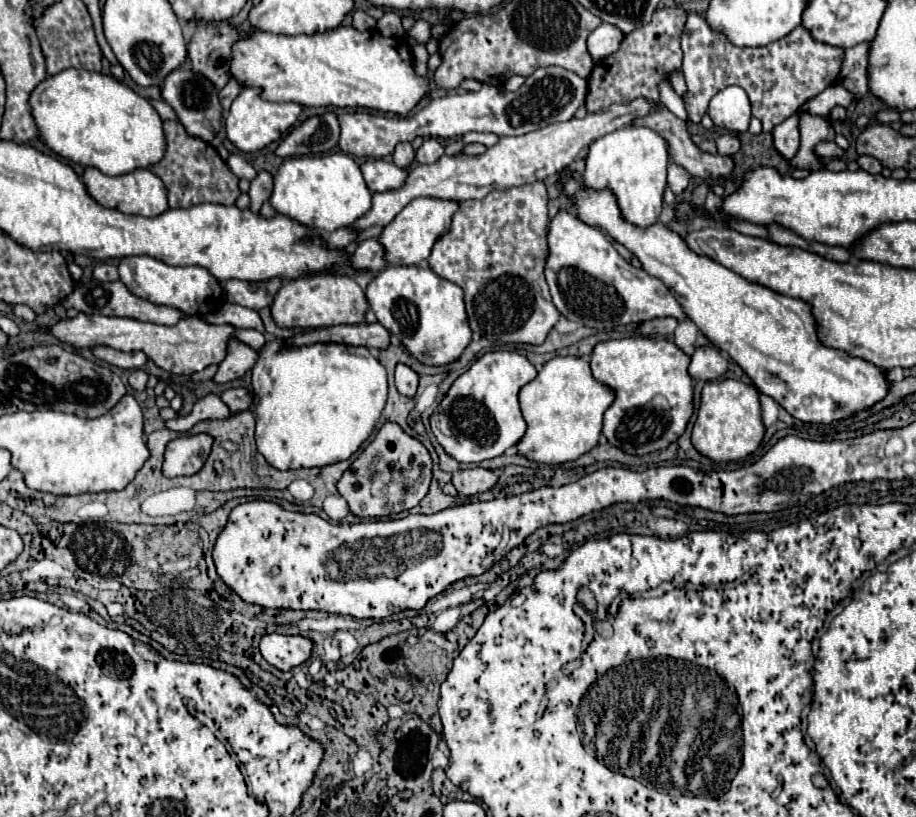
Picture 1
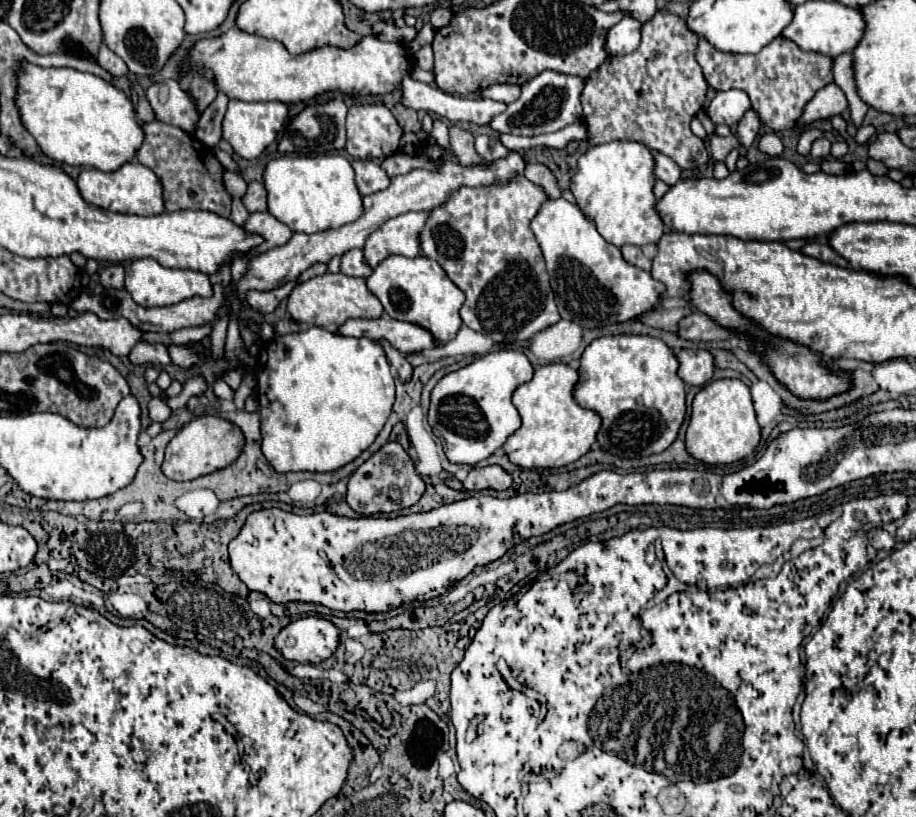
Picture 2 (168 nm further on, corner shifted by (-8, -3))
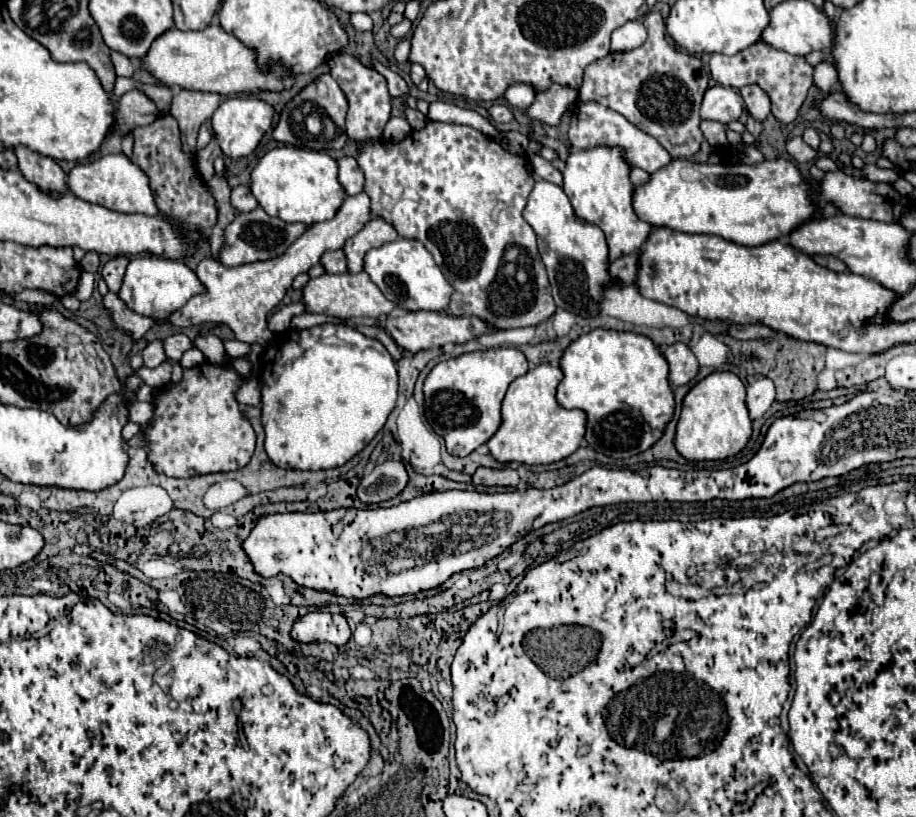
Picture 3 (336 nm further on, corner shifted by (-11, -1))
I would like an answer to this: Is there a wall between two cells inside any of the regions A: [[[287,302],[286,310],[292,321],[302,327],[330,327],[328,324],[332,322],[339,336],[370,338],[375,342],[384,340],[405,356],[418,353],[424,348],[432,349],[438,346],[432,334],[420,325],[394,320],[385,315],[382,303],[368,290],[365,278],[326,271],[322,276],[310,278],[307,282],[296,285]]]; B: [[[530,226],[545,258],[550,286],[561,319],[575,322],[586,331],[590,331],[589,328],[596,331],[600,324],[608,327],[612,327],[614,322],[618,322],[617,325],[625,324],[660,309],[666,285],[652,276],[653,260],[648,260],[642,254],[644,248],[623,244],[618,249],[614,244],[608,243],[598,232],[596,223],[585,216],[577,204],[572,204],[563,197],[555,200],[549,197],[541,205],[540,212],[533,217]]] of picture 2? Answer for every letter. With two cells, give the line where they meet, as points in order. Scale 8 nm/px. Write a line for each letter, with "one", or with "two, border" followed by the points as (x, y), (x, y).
A: two, border (384, 314), (372, 318), (349, 318), (336, 328)
B: two, border (620, 249), (621, 255), (629, 263), (650, 272)

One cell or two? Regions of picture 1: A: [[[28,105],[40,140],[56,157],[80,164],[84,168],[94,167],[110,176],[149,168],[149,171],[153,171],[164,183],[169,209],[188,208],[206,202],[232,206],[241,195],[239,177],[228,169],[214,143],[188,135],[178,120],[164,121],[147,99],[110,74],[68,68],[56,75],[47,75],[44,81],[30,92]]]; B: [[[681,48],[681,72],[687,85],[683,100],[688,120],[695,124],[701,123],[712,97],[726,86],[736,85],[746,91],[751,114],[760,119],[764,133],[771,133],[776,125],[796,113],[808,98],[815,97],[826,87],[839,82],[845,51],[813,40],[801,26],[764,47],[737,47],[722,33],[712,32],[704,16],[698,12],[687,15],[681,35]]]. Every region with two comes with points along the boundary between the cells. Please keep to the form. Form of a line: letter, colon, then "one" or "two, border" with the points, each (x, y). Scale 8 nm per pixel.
A: two, border (162, 119), (160, 127), (163, 131), (163, 154), (149, 168)
B: one

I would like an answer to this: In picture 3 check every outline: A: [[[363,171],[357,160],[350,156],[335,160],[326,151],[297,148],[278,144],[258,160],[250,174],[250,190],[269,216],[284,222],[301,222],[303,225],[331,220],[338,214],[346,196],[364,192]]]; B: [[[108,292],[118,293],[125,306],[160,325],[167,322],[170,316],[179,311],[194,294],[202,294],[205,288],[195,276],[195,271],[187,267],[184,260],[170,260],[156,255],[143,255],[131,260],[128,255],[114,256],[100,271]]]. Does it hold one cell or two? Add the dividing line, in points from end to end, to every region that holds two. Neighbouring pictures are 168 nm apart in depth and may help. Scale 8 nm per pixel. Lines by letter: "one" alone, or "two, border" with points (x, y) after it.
A: two, border (336, 160), (338, 182), (346, 195)
B: two, border (130, 259), (124, 270), (118, 292)

